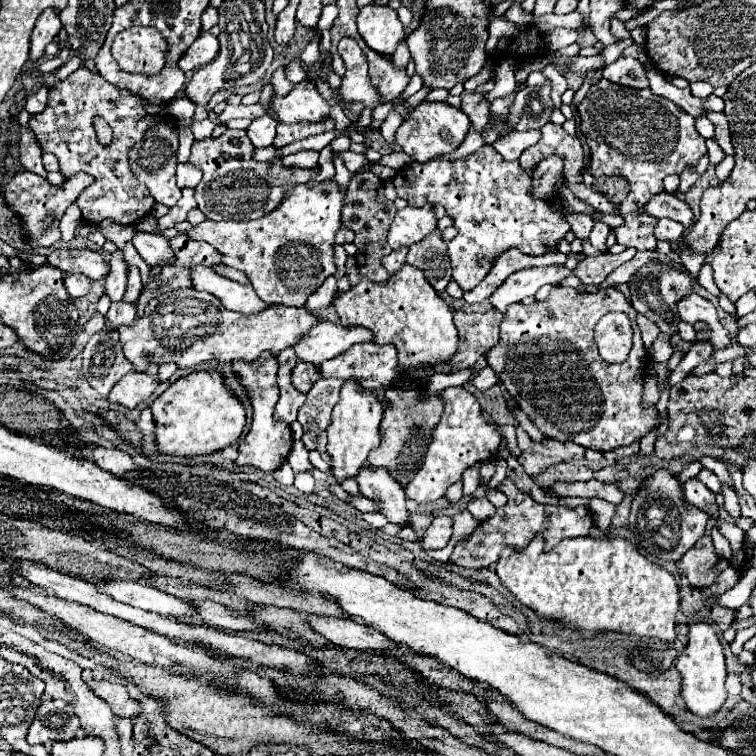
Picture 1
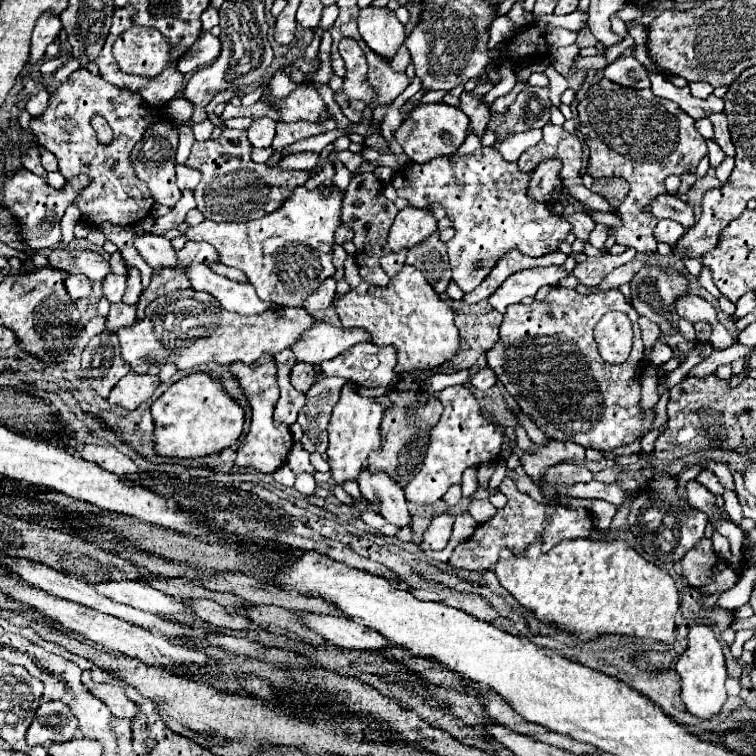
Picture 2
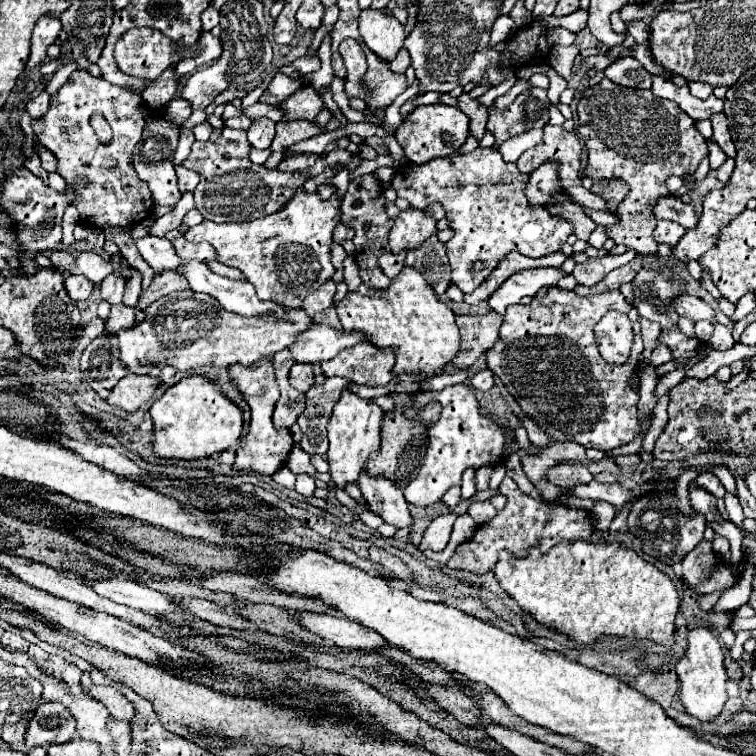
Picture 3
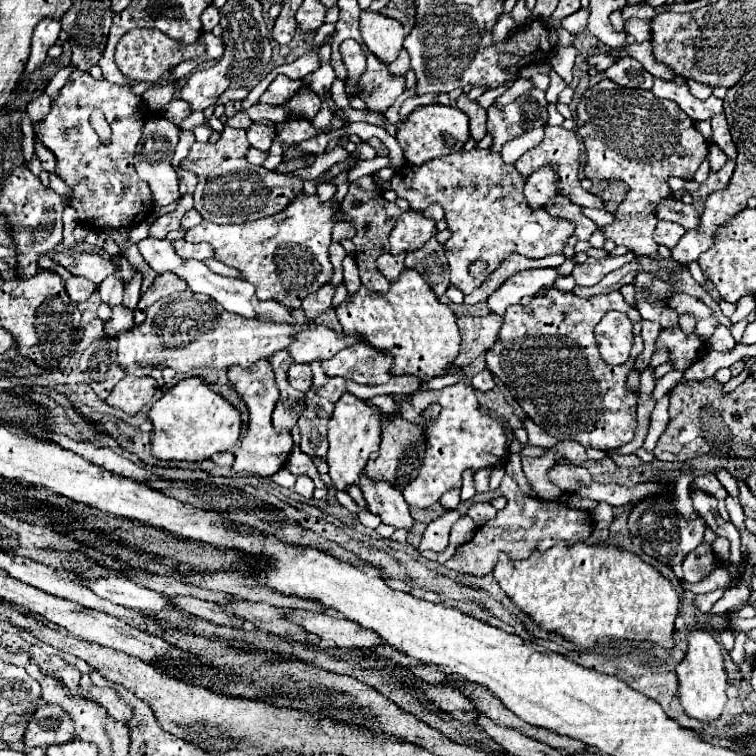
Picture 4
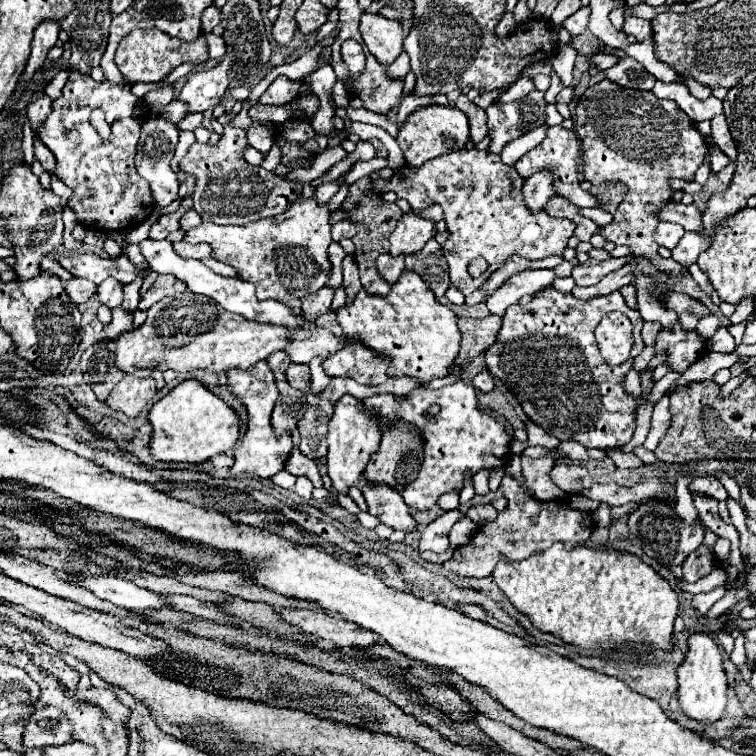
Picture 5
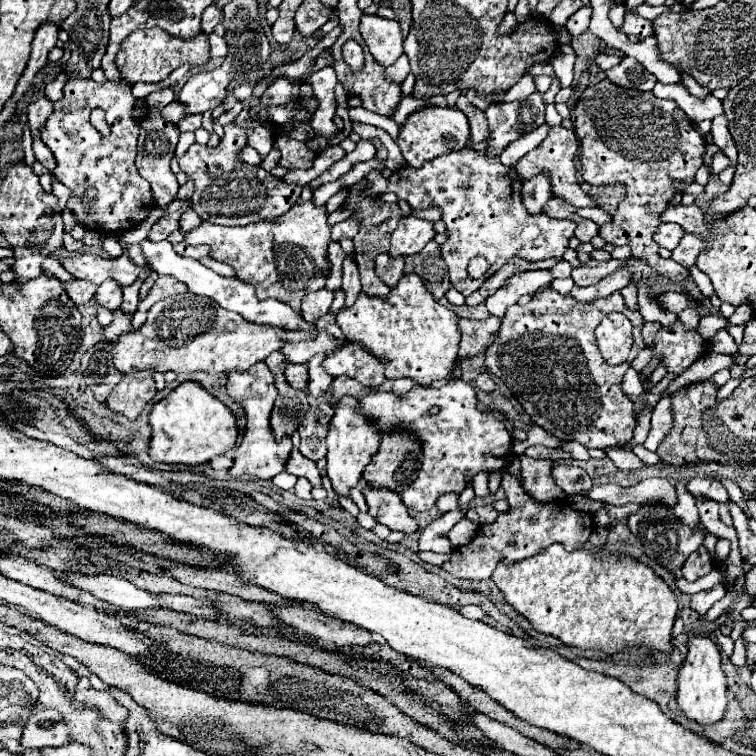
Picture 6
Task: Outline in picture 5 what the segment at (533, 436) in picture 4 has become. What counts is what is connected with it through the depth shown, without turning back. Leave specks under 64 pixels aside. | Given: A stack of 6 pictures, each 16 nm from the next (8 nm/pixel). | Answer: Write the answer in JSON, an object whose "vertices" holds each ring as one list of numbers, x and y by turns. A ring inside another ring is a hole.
{"vertices":[[526,422,526,432,528,432,528,444,526,446,544,446,544,448,554,448,560,440,550,436,544,428,536,426,534,422]]}

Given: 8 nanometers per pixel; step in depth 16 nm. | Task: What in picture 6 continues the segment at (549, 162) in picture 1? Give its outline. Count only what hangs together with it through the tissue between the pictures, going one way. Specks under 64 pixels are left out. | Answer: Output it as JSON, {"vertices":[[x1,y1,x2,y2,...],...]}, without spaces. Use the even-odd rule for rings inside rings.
{"vertices":[[540,172,522,184,524,206,528,212,542,212,544,204,552,198,552,176,548,172]]}

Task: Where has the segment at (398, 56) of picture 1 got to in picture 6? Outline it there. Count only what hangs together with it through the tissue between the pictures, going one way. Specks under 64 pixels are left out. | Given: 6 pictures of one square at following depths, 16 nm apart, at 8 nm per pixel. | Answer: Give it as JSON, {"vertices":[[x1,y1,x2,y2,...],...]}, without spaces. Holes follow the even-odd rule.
{"vertices":[[402,54,392,66,386,68,386,76,392,82,402,82,408,76,408,72,410,72,410,62,408,62,406,54]]}

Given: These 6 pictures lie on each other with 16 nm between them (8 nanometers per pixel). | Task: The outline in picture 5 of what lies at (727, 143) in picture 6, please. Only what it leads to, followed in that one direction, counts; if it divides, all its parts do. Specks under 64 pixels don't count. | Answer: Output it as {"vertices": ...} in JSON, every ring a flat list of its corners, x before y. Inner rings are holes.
{"vertices":[[718,114,712,118,712,142,730,158,736,160,736,146,732,142,732,136,728,132,728,124,726,124,726,116]]}

